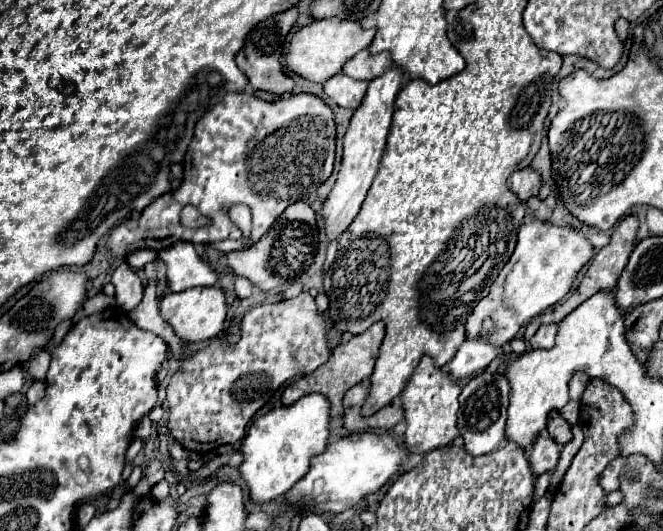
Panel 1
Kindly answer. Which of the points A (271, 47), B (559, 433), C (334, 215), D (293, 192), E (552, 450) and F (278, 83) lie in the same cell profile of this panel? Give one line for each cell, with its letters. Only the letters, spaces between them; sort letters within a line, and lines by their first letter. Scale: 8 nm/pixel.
A F
B
C
D
E

